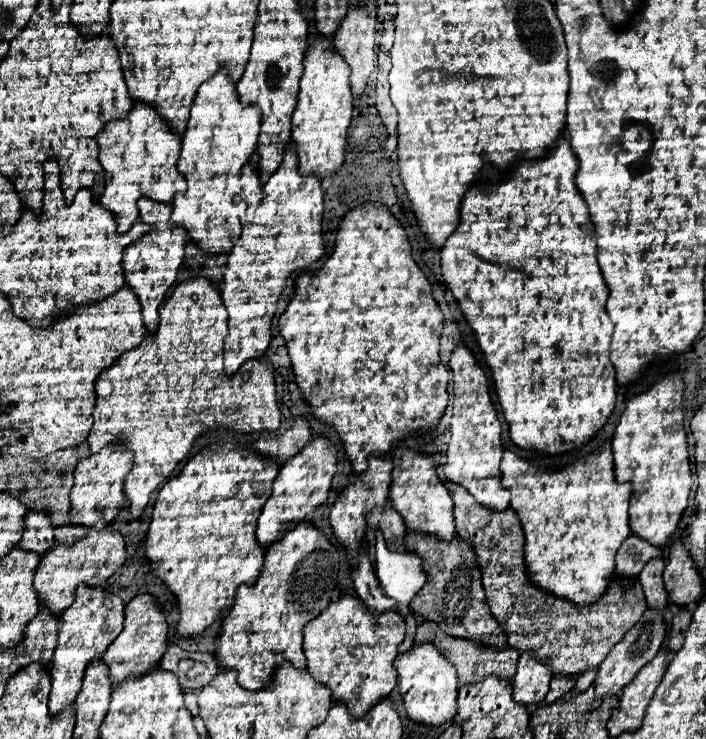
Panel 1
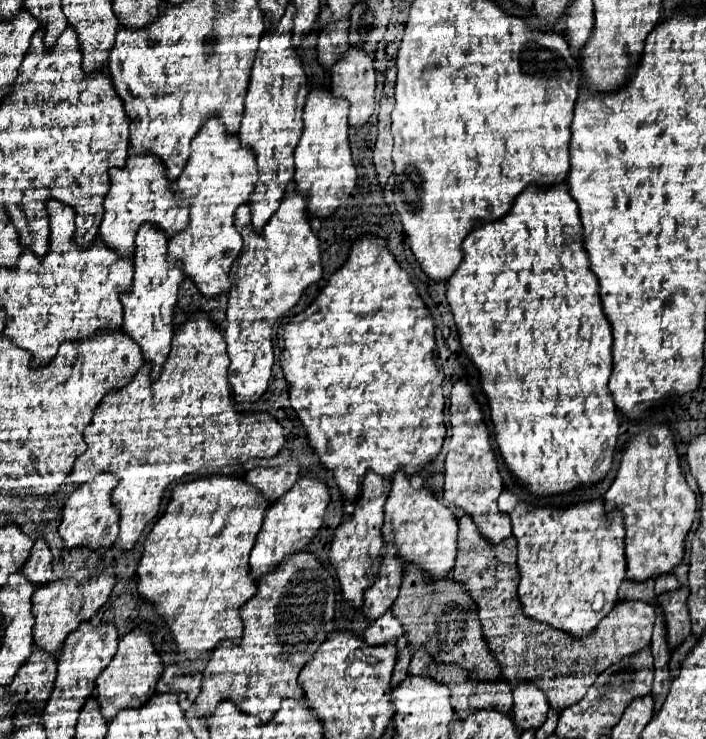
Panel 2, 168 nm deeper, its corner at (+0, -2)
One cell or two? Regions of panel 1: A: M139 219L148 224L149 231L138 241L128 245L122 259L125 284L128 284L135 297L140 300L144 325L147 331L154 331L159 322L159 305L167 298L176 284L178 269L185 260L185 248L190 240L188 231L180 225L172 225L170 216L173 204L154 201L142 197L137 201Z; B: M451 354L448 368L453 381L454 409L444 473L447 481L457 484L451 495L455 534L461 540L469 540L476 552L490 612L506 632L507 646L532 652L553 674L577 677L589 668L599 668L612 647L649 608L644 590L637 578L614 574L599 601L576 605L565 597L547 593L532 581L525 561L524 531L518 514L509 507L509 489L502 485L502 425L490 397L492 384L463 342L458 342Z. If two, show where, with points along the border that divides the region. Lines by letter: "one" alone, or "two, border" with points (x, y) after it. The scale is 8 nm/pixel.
A: one
B: two, border (457, 484), (461, 484), (478, 502), (486, 507), (499, 509), (508, 507)

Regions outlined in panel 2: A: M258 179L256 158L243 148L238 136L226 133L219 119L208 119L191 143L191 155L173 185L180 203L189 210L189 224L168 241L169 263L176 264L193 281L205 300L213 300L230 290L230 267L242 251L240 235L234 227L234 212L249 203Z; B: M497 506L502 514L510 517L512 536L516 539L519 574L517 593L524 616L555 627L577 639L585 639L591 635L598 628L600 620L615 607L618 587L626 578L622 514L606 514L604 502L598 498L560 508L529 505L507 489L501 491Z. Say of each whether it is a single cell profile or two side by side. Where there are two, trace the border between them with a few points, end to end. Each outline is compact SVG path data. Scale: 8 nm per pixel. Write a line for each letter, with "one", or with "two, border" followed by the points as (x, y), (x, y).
A: one
B: one

